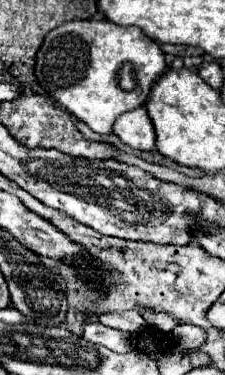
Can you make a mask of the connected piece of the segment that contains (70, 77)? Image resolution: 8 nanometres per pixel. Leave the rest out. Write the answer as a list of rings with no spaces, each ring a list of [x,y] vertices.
[[[72,20],[56,26],[44,38],[34,66],[36,80],[48,92],[48,96],[52,96],[62,108],[66,108],[98,134],[110,134],[112,124],[120,114],[142,106],[146,102],[150,86],[164,70],[164,52],[154,40],[142,34],[142,30],[136,26],[118,26],[108,20]]]

